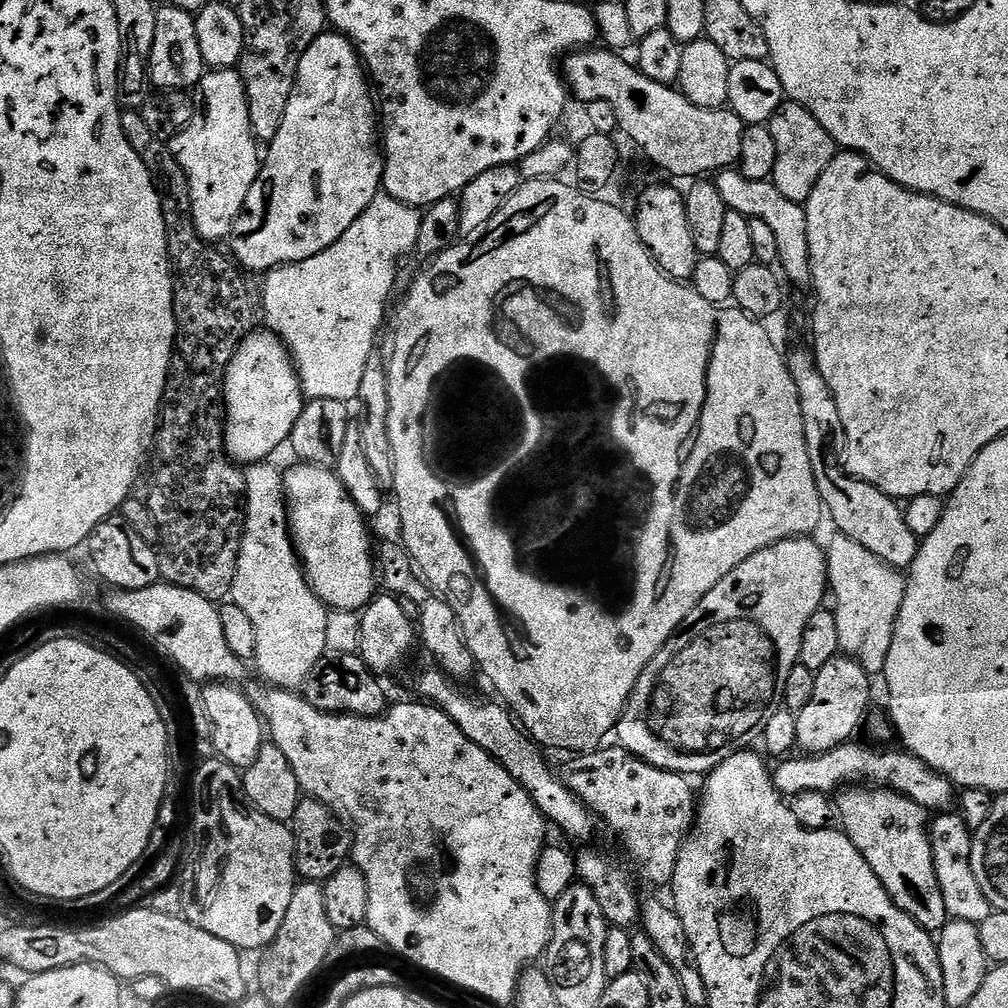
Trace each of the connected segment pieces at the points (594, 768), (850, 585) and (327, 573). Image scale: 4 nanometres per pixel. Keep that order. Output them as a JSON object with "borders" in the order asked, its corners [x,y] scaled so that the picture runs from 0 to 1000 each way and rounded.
{"borders":[[[[596,740],[572,749],[558,765],[558,773],[563,782],[584,802],[588,810],[603,816],[603,821],[619,833],[619,841],[627,848],[629,856],[635,860],[635,865],[647,877],[662,878],[666,874],[669,863],[673,859],[673,847],[679,838],[679,831],[687,823],[692,801],[692,790],[685,779],[684,771],[673,766],[657,764],[653,760],[645,760],[637,752],[622,746],[614,740]]],[[[826,529],[819,540],[821,578],[827,589],[828,616],[833,647],[851,655],[863,671],[876,668],[889,623],[890,611],[898,591],[898,572],[846,535]]],[[[301,458],[291,461],[287,468],[281,469],[282,495],[286,501],[286,526],[290,529],[290,538],[294,542],[295,552],[298,553],[302,570],[306,573],[306,580],[326,604],[356,608],[369,598],[375,587],[375,560],[371,555],[371,540],[369,544],[365,524],[361,521],[363,513],[355,506],[328,463]]]]}

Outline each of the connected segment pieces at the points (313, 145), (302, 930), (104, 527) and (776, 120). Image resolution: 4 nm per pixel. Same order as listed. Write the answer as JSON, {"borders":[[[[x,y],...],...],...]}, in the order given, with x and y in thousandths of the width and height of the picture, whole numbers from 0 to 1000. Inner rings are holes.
{"borders":[[[[322,31],[300,54],[284,117],[280,117],[280,125],[276,125],[276,133],[265,147],[242,208],[230,225],[228,238],[233,261],[247,271],[265,272],[279,262],[300,260],[312,256],[312,252],[319,252],[319,248],[331,244],[351,224],[369,197],[378,193],[381,161],[375,146],[375,111],[357,54],[344,35]]],[[[313,875],[295,876],[292,887],[288,891],[288,900],[284,902],[284,911],[280,911],[280,919],[276,923],[276,927],[259,947],[263,948],[258,952],[257,987],[270,998],[288,995],[316,966],[317,959],[325,956],[325,947],[331,938],[334,928],[334,923],[327,915],[327,911],[323,911],[323,891],[320,880]]],[[[122,511],[108,512],[91,527],[85,537],[87,552],[91,555],[91,563],[104,575],[111,585],[128,587],[129,585],[145,585],[145,581],[160,578],[159,553],[156,545],[123,516]]],[[[779,101],[766,114],[761,122],[764,133],[767,134],[771,160],[766,171],[766,184],[784,200],[798,202],[804,196],[812,177],[815,177],[815,169],[823,165],[823,161],[829,155],[831,144],[828,139],[819,133],[815,121],[804,113],[796,104],[789,101]]]]}

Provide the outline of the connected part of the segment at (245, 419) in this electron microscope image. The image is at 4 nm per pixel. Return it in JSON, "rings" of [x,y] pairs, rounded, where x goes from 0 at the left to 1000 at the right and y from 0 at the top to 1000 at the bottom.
{"rings":[[[269,327],[262,329],[247,328],[238,344],[230,353],[228,363],[222,372],[220,386],[220,413],[222,416],[222,445],[226,451],[239,462],[249,462],[267,455],[266,452],[278,439],[285,438],[292,427],[292,419],[296,419],[296,411],[300,411],[304,394],[298,386],[298,373],[294,362],[282,338]]]}

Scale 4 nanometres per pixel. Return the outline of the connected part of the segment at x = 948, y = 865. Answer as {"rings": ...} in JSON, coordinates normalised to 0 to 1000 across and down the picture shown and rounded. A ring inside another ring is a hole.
{"rings":[[[951,808],[930,809],[923,817],[927,867],[931,867],[931,879],[935,879],[935,891],[938,895],[941,910],[971,919],[978,915],[978,911],[982,911],[986,902],[978,887],[974,887],[970,871],[966,871],[966,859],[962,859],[964,827],[965,822],[958,819],[958,815]]]}

